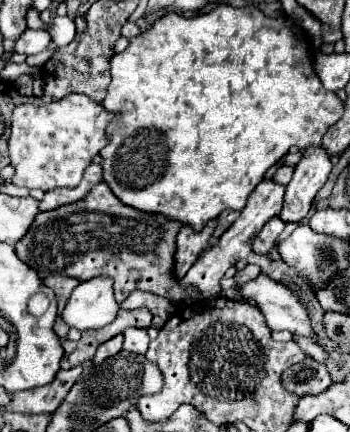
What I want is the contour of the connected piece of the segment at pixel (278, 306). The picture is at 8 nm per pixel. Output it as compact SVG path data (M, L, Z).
M260 274L258 278L240 286L236 300L246 300L248 304L258 306L272 330L290 330L296 336L306 336L318 342L302 302L294 296L292 290L280 282L270 280L266 274Z

